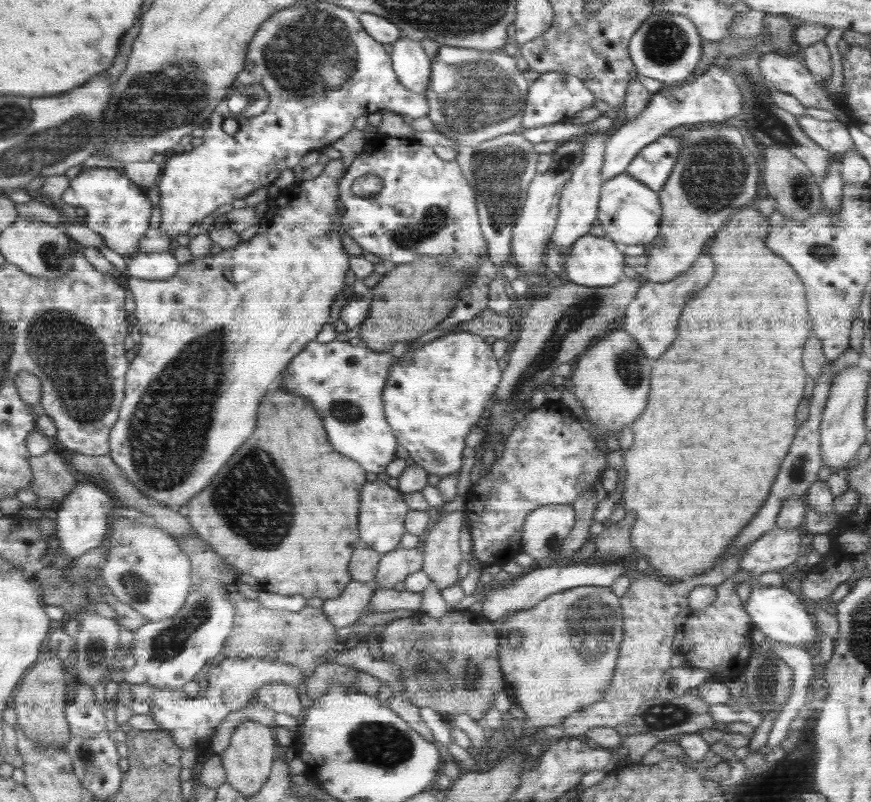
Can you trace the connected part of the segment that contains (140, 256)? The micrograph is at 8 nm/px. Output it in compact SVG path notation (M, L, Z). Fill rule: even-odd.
M173 250L137 253L130 260L128 275L143 280L170 280L178 276L182 266Z

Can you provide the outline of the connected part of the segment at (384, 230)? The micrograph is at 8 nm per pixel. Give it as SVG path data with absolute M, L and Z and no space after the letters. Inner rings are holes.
M379 135L372 138L372 141L366 141L348 167L347 175L341 180L341 194L342 231L346 231L364 251L375 254L391 267L414 263L420 255L426 255L428 260L436 260L438 264L450 264L450 268L456 272L474 275L478 271L478 250L486 246L487 242L487 238L482 238L483 234L480 234L479 212L476 212L478 198L474 198L475 194L466 184L460 165L454 160L446 162L438 158L432 147L422 146L411 137ZM364 174L374 174L383 182L380 192L370 198L355 196L350 190L352 182Z

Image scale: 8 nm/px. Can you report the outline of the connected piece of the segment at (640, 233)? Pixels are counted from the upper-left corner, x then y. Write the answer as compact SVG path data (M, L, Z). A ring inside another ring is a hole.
M622 172L603 182L598 224L606 231L607 239L622 246L642 244L647 247L648 242L659 237L662 217L662 200L659 193L655 189L648 188L643 181L636 180L627 172Z

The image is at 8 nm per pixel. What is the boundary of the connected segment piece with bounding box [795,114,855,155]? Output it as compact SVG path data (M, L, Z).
M807 114L795 118L800 128L832 155L841 155L855 149L846 121L841 121L839 118L834 121L822 121Z

